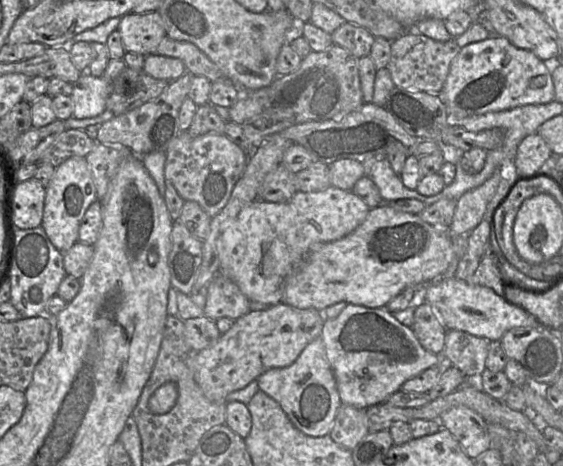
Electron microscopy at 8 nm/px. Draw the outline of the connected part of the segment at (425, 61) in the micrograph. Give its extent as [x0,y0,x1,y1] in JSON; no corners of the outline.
[387,29,460,94]

